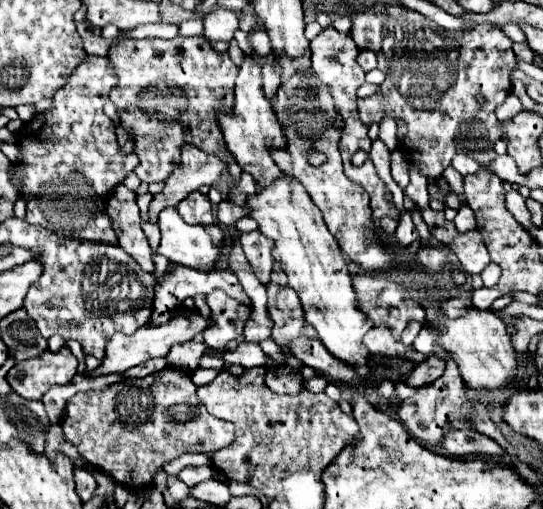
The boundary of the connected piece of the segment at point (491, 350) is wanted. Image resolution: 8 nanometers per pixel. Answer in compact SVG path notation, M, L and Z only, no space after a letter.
M467 306L467 312L463 316L447 318L443 310L439 310L437 318L425 318L425 326L441 332L437 340L439 346L453 356L455 364L461 370L463 382L475 394L485 396L487 392L507 390L509 386L513 386L507 382L507 376L513 376L513 370L517 368L517 356L507 334L507 326L495 312L483 312L475 310L473 306Z

